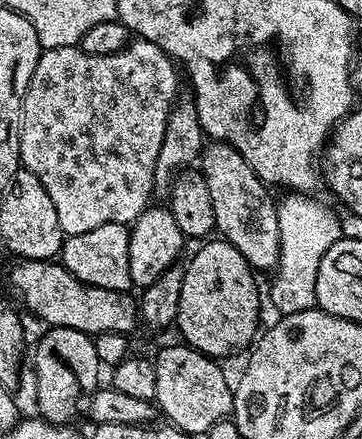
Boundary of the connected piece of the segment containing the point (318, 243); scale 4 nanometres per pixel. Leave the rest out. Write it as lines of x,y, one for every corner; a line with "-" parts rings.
298,191
288,192
285,196
280,198
276,206
281,247
279,263
275,269
277,277
269,291
272,305
282,316
297,314
316,306
316,279
321,259
333,243
342,240
345,231
334,211
313,199
314,196

